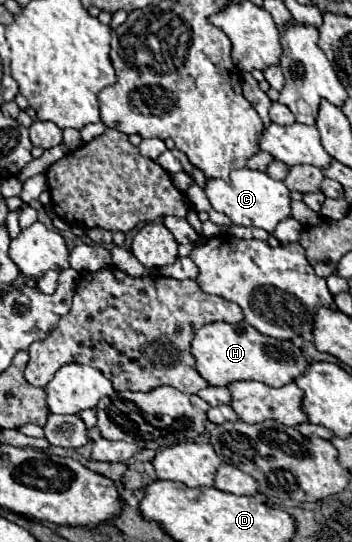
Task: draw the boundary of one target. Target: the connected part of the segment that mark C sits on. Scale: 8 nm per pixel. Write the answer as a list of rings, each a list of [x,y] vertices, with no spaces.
[[[240,168],[230,172],[230,182],[224,180],[208,180],[206,196],[216,212],[222,212],[230,218],[232,224],[240,226],[256,226],[264,228],[268,234],[274,232],[280,220],[290,216],[290,190],[282,180],[274,180],[258,170]]]

